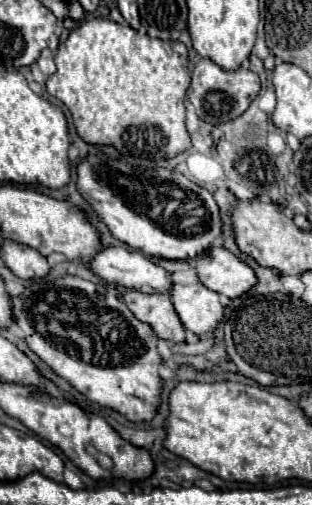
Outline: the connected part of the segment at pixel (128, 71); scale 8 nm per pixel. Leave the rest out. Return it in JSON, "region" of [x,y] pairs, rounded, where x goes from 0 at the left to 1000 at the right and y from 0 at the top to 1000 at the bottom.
{"region":[[[282,36],[224,59],[218,79],[186,91],[179,131],[186,139],[151,158],[147,178],[212,206],[244,261],[269,281],[359,285],[391,305],[474,317],[551,313],[615,289],[590,250],[590,190],[596,174],[609,170],[609,139],[603,99],[583,83],[481,75],[468,67],[442,67],[404,48],[372,48],[346,36]]]}

